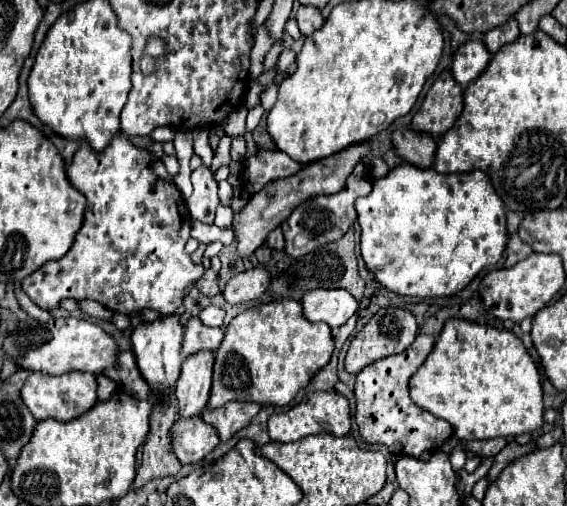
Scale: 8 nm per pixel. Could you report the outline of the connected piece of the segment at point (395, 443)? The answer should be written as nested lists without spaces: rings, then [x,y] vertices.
[[[418,333],[412,347],[388,359],[380,359],[356,375],[356,389],[354,389],[358,399],[356,423],[366,443],[386,445],[394,455],[420,457],[424,449],[436,451],[452,437],[454,431],[448,421],[432,417],[428,411],[412,403],[408,395],[408,381],[416,373],[416,369],[424,363],[424,359],[430,355],[434,343],[436,339],[432,335]]]

